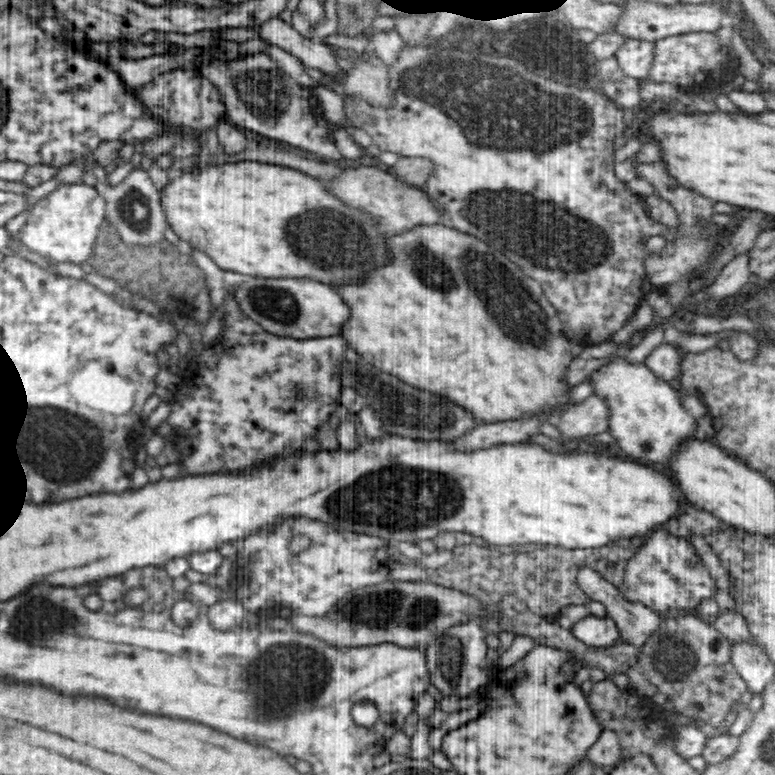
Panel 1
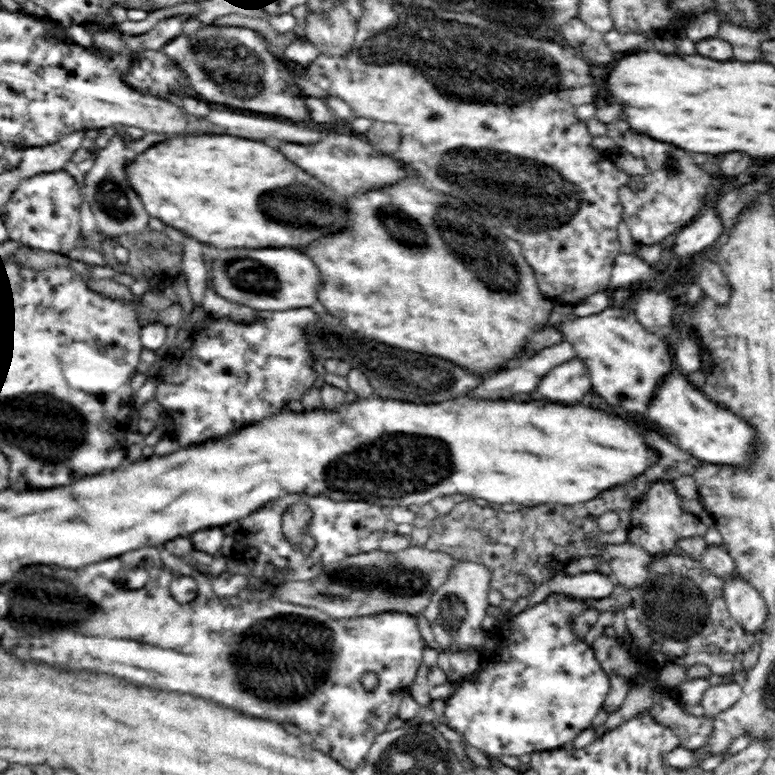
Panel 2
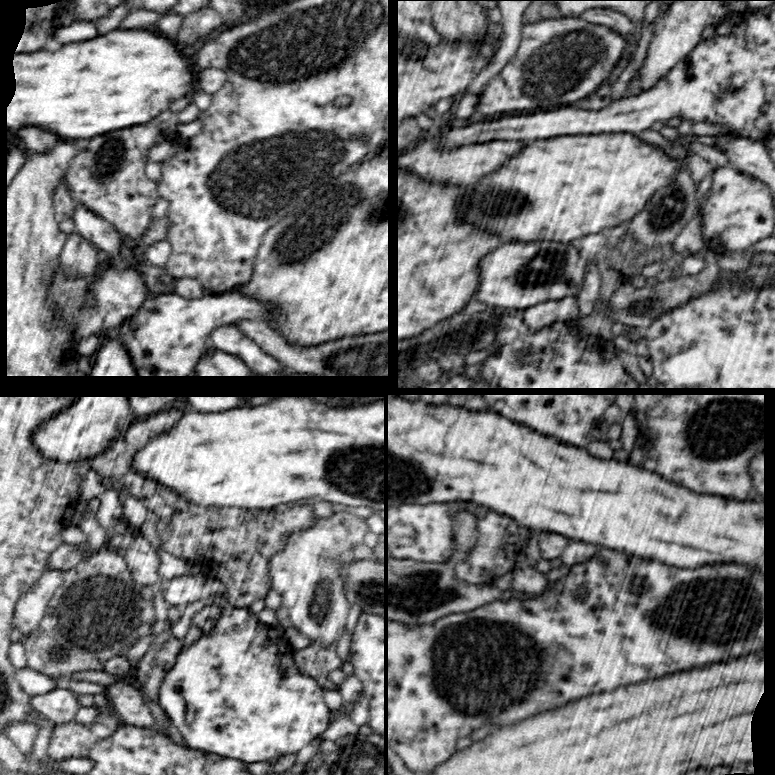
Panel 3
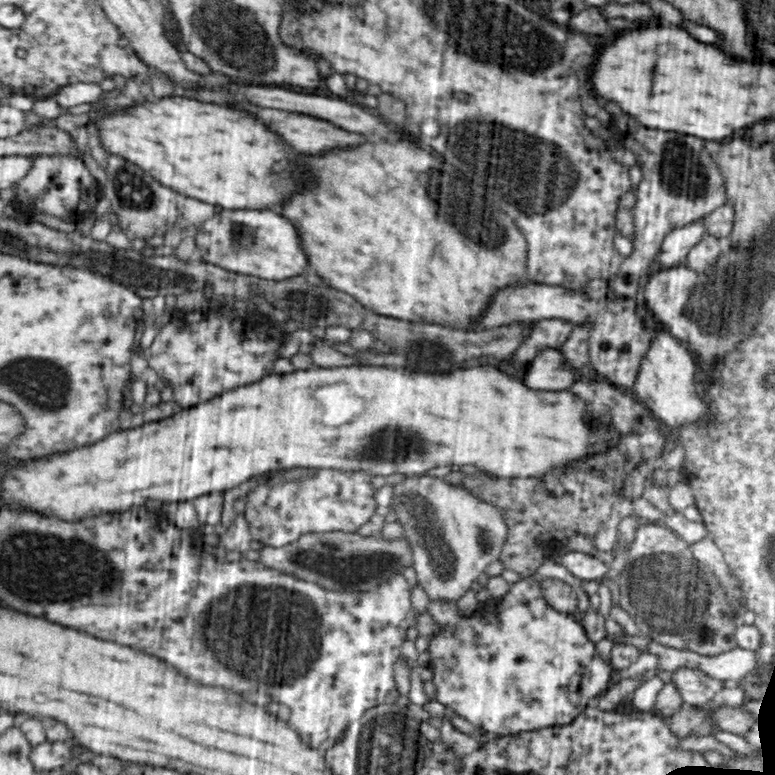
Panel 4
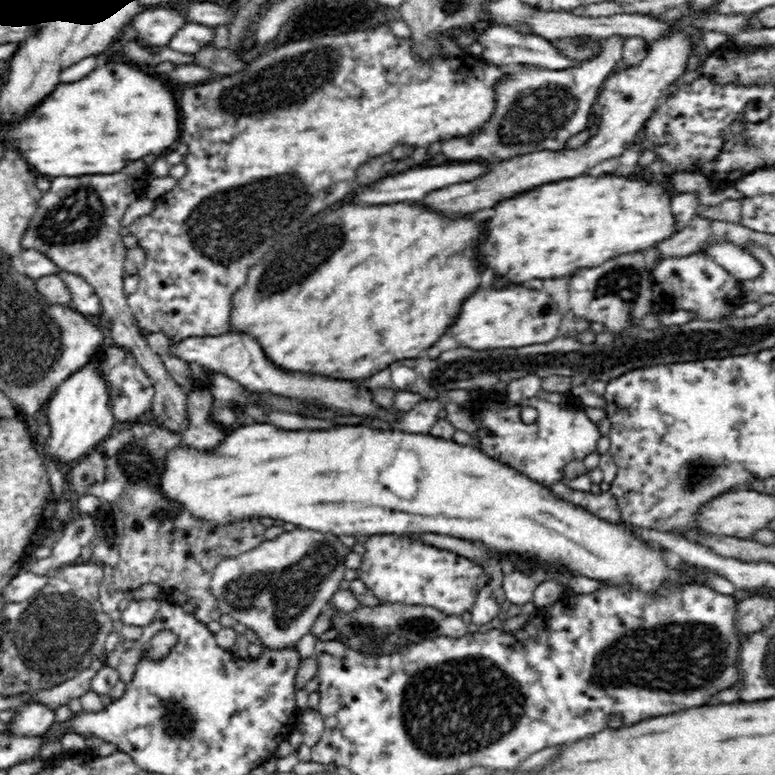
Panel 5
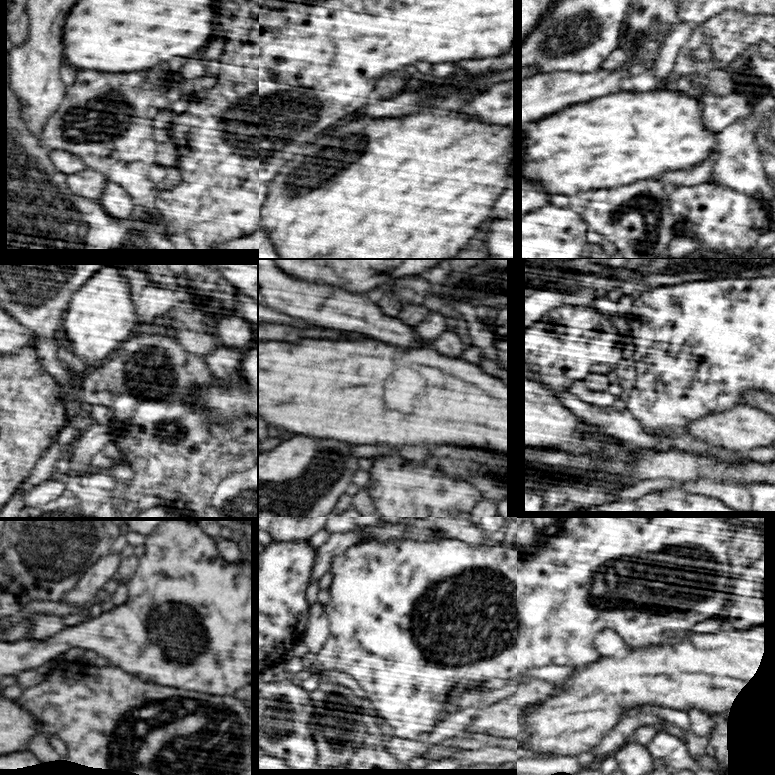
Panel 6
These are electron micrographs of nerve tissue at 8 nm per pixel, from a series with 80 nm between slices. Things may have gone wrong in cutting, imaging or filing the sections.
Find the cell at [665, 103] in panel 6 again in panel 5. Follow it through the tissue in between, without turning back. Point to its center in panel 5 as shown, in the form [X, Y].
[550, 232]

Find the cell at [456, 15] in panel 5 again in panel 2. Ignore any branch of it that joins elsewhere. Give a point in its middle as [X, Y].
[333, 34]

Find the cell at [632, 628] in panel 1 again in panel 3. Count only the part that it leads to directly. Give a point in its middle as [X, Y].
[143, 562]

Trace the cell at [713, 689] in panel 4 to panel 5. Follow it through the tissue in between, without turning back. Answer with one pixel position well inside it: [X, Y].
[35, 719]

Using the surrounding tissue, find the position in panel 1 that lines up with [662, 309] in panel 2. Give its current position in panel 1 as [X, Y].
[676, 355]

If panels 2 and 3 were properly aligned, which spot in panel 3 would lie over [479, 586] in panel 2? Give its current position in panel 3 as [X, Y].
[291, 595]

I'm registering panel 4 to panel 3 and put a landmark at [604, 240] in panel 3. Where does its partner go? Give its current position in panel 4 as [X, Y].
[190, 212]

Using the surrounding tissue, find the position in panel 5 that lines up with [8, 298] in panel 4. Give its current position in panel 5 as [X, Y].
[735, 394]

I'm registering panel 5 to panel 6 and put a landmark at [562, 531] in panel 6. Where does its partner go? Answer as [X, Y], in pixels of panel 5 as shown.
[565, 608]

